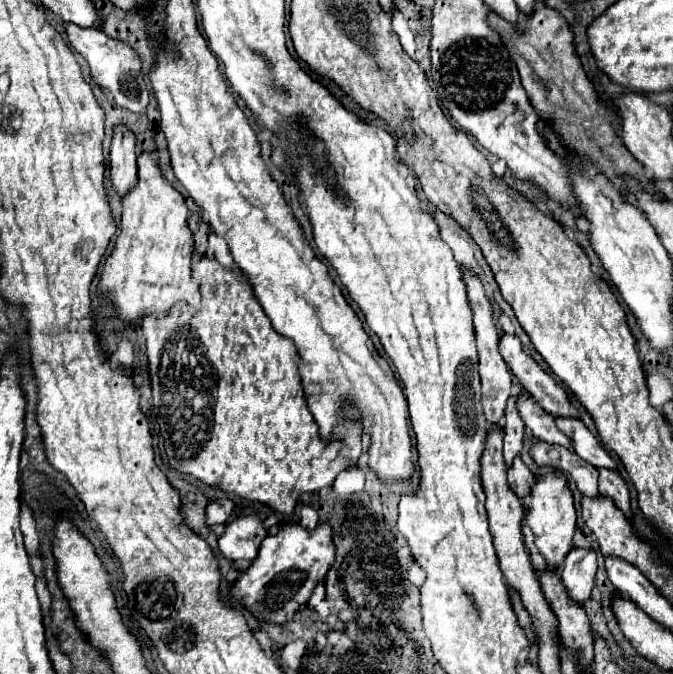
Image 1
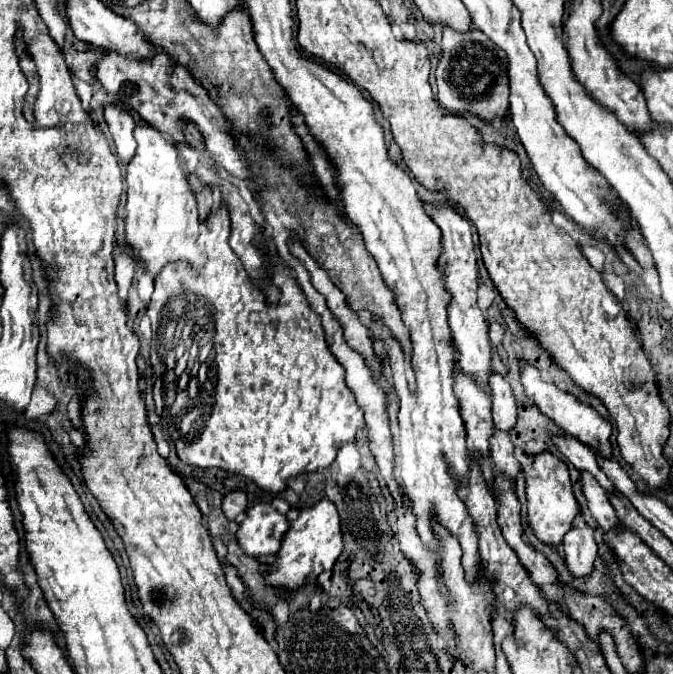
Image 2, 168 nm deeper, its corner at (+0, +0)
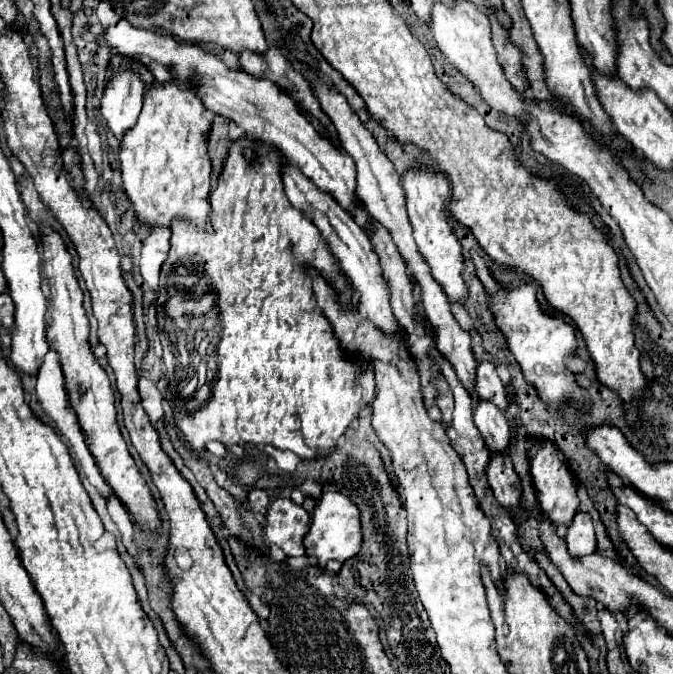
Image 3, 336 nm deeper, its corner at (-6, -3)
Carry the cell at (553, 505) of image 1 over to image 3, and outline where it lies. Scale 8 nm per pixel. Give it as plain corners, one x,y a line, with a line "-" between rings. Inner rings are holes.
541,441
537,445
537,449
531,453
529,463
531,463
529,471
531,471
531,477
533,477
537,501
543,507
545,515
553,523
563,523
563,525
569,527
577,509
579,509
579,497
577,497
577,489
575,489
575,483
571,479
571,473
567,469
567,465
559,457
559,449
551,441

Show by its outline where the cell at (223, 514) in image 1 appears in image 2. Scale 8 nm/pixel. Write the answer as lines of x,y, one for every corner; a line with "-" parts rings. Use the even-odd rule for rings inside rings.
237,490
237,492
229,492
229,494
225,494
225,496
223,496
223,504
221,504
221,508
223,508
225,518
235,520
235,518
237,518
239,514
243,514
245,508
247,508
247,496
245,496
245,492

